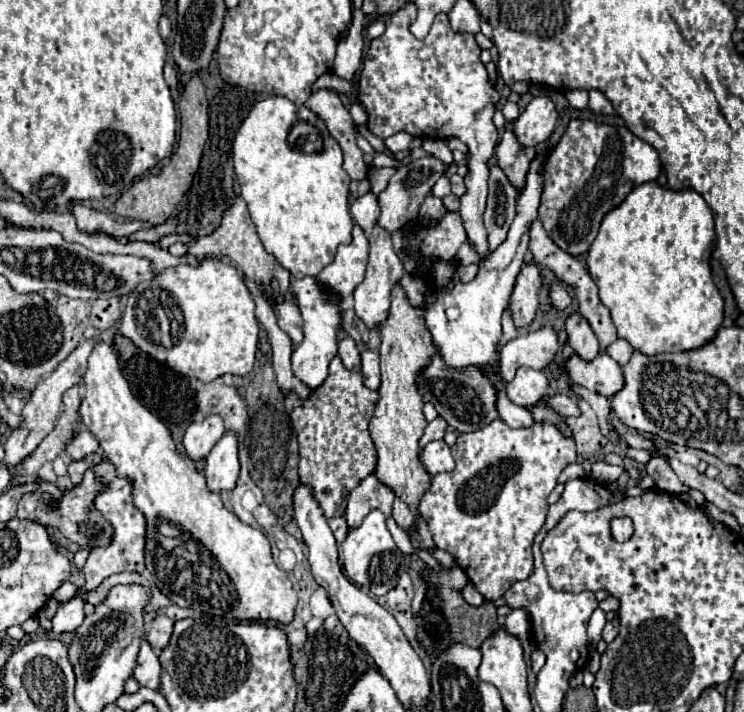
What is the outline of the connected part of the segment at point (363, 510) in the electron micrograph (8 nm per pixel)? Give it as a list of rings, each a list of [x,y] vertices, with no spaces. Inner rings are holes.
[[[370,474],[360,482],[360,486],[356,486],[350,492],[346,506],[346,522],[350,528],[356,528],[370,510],[380,510],[384,516],[390,518],[392,502],[394,502],[392,488],[382,484],[376,478],[376,474]]]

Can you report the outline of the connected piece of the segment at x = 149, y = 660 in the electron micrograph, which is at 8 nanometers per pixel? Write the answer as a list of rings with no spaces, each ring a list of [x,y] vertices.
[[[142,636],[140,640],[140,652],[138,652],[138,662],[136,668],[132,672],[132,676],[136,678],[136,682],[140,686],[158,690],[160,688],[160,664],[158,664],[158,656],[154,654],[154,650],[150,648],[148,640]]]

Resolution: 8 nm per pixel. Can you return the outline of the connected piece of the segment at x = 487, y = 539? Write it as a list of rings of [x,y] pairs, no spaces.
[[[496,418],[480,430],[460,434],[452,446],[452,456],[456,468],[432,476],[432,484],[418,508],[432,532],[436,548],[454,556],[484,600],[496,602],[514,582],[526,580],[532,574],[532,540],[546,520],[548,496],[558,484],[560,472],[576,462],[576,442],[548,422],[534,422],[528,428],[514,430]]]

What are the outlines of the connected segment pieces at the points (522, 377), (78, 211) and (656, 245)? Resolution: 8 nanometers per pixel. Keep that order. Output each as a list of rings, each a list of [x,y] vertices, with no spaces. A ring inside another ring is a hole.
[[[520,368],[516,378],[506,384],[508,398],[524,408],[532,408],[548,392],[548,378],[532,368]]]
[[[70,202],[70,212],[74,214],[78,228],[86,228],[86,230],[104,230],[108,234],[134,234],[138,230],[150,230],[154,228],[150,222],[128,222],[128,224],[118,224],[116,220],[112,220],[108,214],[100,212],[100,210],[88,210],[78,202]]]
[[[656,182],[654,184],[642,184],[638,188],[634,188],[634,192],[630,192],[630,196],[614,210],[610,212],[610,216],[606,216],[606,220],[602,222],[602,228],[588,252],[588,270],[594,278],[594,282],[600,288],[600,300],[604,302],[604,306],[610,310],[612,320],[616,324],[618,330],[618,338],[624,338],[634,350],[646,354],[646,356],[656,356],[656,354],[666,354],[666,352],[688,352],[688,350],[696,350],[702,348],[704,344],[708,344],[710,340],[714,340],[714,336],[718,334],[720,326],[722,326],[722,296],[718,292],[718,288],[712,282],[712,274],[710,274],[710,252],[714,248],[714,216],[712,210],[708,208],[708,204],[702,200],[700,194],[692,192],[692,190],[684,190],[684,192],[670,192],[666,188],[660,188]]]

